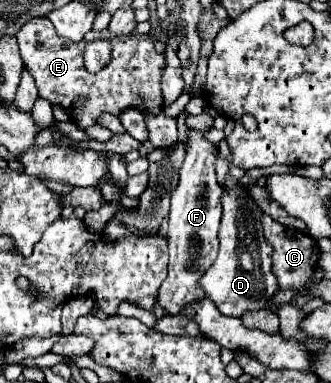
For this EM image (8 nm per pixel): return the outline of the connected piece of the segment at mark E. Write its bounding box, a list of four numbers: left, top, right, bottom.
[18,17,164,129]

